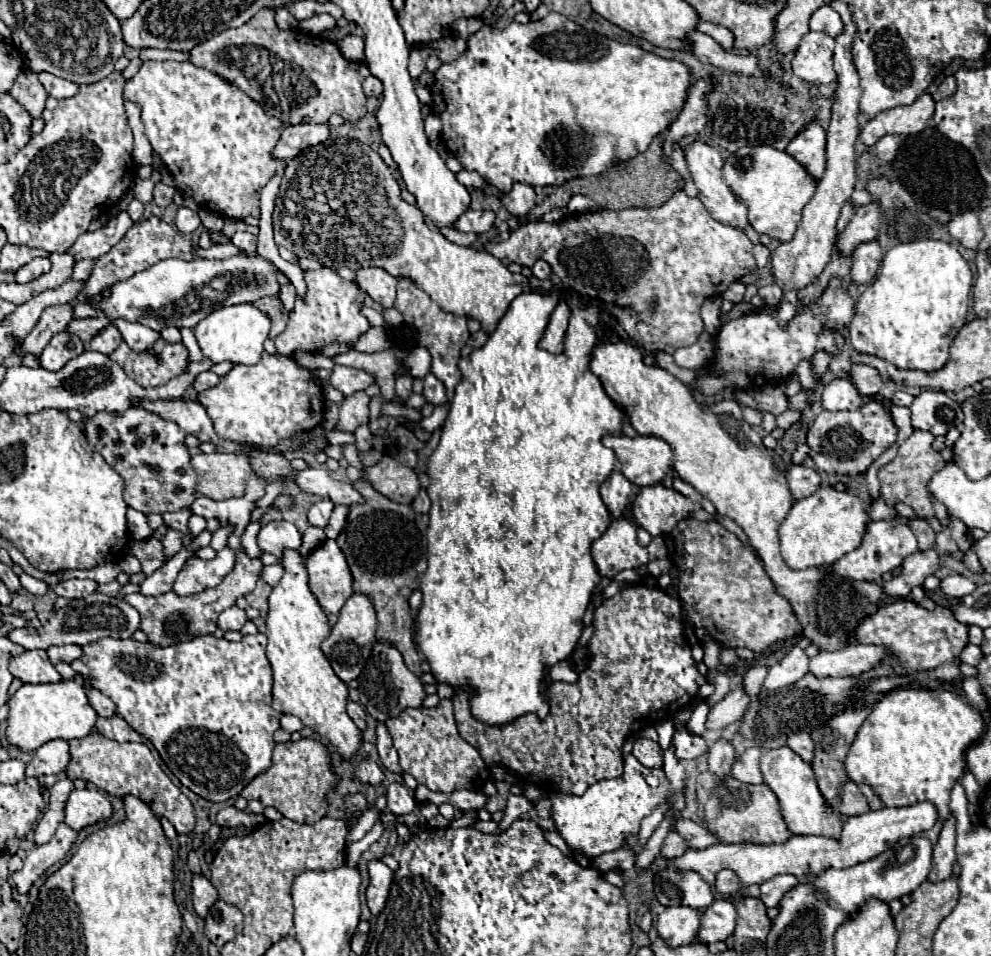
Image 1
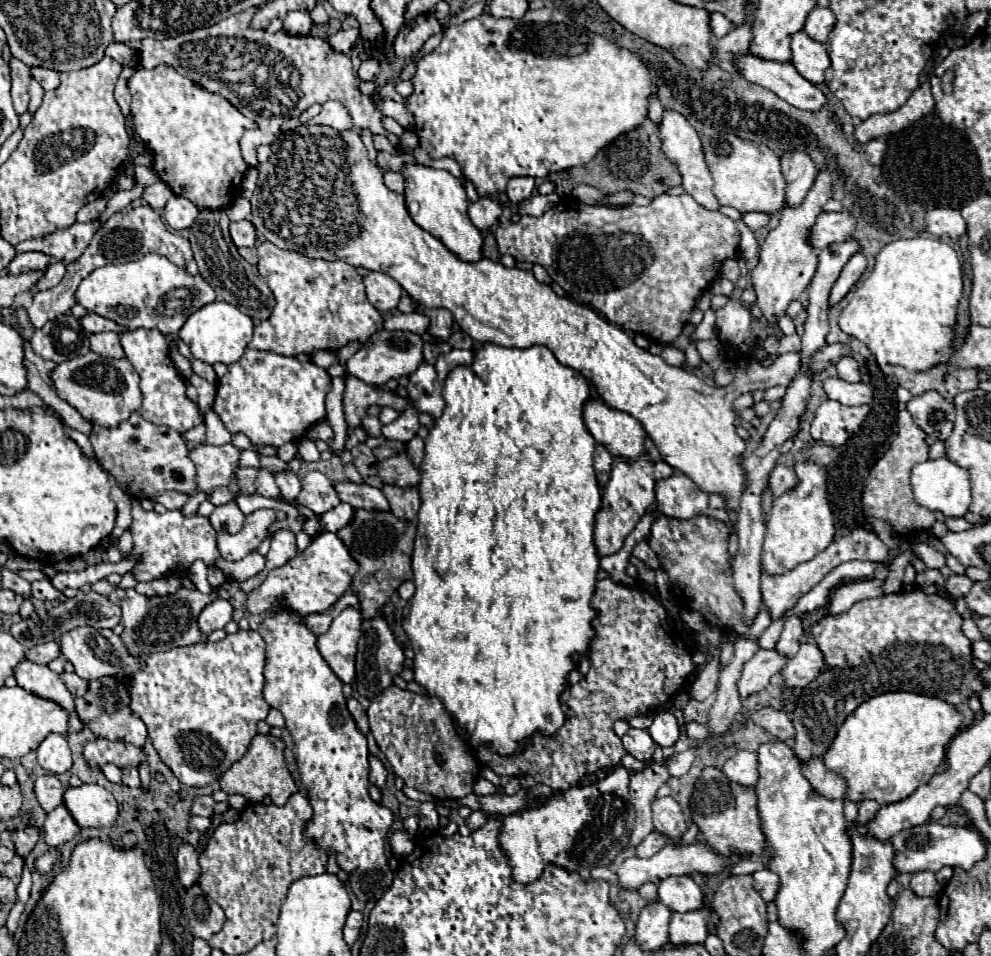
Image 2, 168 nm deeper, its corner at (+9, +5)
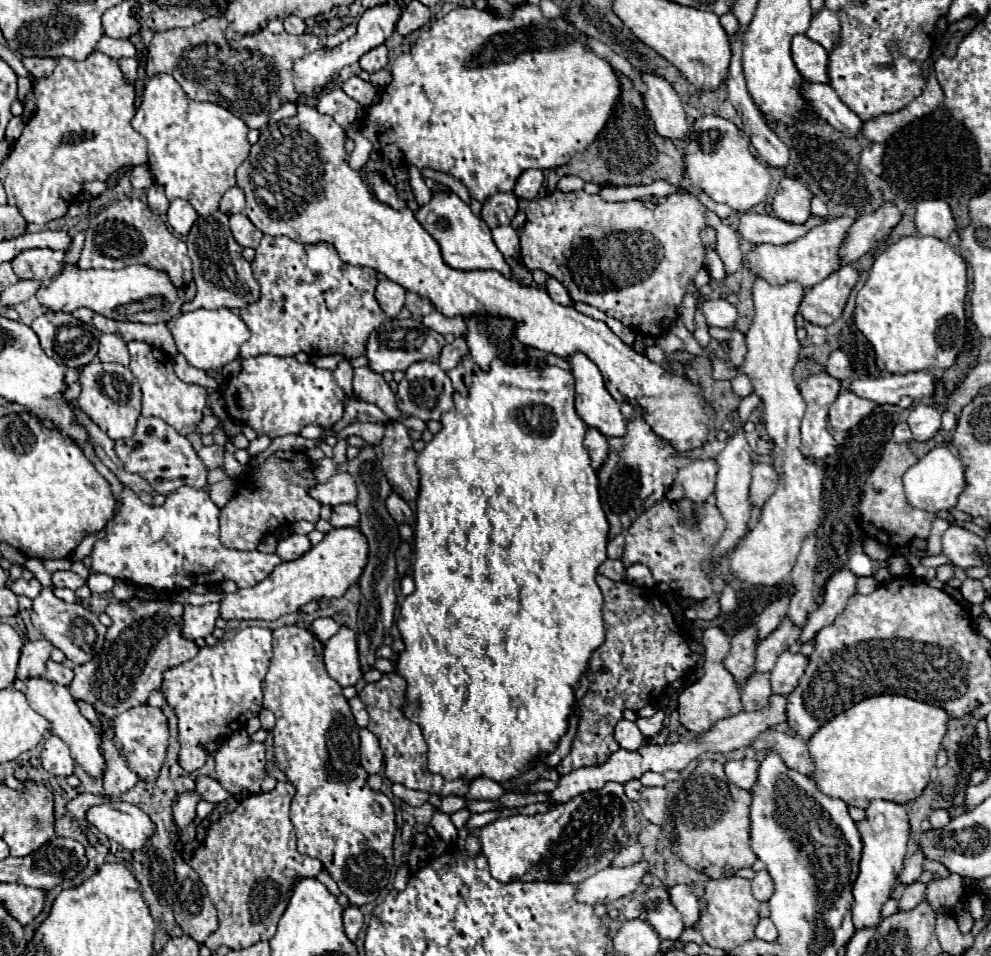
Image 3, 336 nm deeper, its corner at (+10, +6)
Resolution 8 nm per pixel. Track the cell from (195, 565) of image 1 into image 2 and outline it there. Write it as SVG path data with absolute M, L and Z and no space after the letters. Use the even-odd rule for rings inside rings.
M259 509L251 515L247 515L243 529L237 535L219 533L217 535L217 549L223 559L227 561L239 561L249 551L255 551L257 545L267 537L269 525L277 519L277 513L273 509Z

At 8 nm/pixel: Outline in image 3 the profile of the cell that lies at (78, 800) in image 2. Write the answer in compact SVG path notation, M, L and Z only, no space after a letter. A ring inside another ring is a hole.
M122 800L92 806L86 820L126 850L142 850L146 840L150 840L156 832L156 824L152 824L146 812Z

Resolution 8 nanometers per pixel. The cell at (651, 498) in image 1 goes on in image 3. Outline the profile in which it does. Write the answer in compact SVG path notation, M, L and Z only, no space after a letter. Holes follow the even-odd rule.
M714 458L694 460L678 472L674 484L684 488L686 498L694 502L706 502L706 498L714 492L716 472L718 472L718 464Z

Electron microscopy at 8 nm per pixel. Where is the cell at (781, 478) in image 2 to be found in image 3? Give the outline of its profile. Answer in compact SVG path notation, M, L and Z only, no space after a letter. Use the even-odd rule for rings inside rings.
M756 464L752 470L750 504L760 508L776 490L776 480L778 480L778 476L770 464Z

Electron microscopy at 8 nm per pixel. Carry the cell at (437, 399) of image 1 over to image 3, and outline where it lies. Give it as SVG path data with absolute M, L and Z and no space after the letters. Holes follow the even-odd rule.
M416 362L404 372L404 378L398 382L396 402L402 416L414 416L428 422L428 420L440 420L440 416L452 408L452 394L454 394L452 382L438 364Z

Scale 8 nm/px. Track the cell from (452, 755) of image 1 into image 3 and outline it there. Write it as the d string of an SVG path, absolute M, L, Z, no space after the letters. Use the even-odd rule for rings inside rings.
M396 672L382 674L382 678L378 682L366 684L364 690L360 692L360 700L366 704L368 714L370 714L368 730L378 738L380 748L384 752L384 774L386 774L386 778L394 784L402 784L406 788L424 790L424 792L438 794L438 796L448 796L448 794L466 796L466 792L468 792L466 780L446 782L442 776L428 772L428 768L426 768L426 742L422 738L420 726L410 722L400 710L406 702L404 694L406 694L406 682Z

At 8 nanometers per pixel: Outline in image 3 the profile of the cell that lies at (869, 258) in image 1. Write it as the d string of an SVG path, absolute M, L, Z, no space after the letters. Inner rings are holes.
M846 264L824 282L804 292L804 300L798 308L798 314L816 326L830 326L842 316L842 310L848 302L848 296L858 280L858 272Z

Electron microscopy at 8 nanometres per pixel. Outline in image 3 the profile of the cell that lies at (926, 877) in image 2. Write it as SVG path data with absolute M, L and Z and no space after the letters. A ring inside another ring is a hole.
M914 882L906 888L906 892L902 894L902 898L898 900L898 910L912 910L916 908L916 904L920 904L924 900L924 890L926 890L926 884L920 884L920 882Z

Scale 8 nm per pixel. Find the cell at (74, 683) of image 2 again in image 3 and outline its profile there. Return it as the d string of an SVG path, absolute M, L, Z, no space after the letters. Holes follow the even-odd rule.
M48 660L48 664L46 664L46 674L44 674L42 678L48 680L48 682L56 682L56 684L68 686L68 684L72 682L72 678L74 678L74 672L72 672L70 668L62 666L62 664L56 664L56 662Z

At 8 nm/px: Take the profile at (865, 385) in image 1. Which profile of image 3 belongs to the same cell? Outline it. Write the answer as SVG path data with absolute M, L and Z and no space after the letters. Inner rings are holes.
M834 350L830 356L828 356L828 362L826 362L826 374L830 374L832 378L838 378L838 380L844 380L852 374L852 364L850 364L850 358L840 352L840 350Z

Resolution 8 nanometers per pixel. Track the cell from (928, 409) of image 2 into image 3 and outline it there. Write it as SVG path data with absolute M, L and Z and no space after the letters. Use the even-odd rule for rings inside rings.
M918 404L910 410L906 422L914 434L914 440L926 442L940 430L940 412L934 406Z

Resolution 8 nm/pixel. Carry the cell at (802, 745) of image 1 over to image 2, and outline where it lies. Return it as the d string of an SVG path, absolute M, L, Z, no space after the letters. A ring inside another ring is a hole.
M761 709L757 713L751 713L751 719L765 727L771 735L775 735L781 741L789 741L795 737L795 729L793 723L789 719L789 715L785 711L777 711L777 709Z

